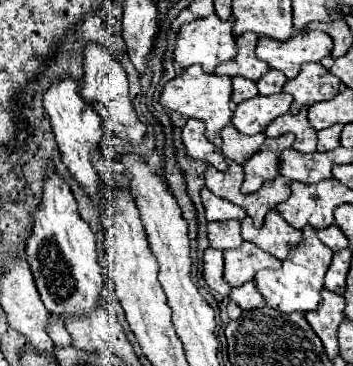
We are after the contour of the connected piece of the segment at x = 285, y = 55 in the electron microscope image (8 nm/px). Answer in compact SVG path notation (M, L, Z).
M307 31L295 33L289 41L281 43L271 37L259 37L257 57L269 67L279 69L287 75L287 79L297 77L301 65L307 61L321 61L333 49L333 41L323 31Z

